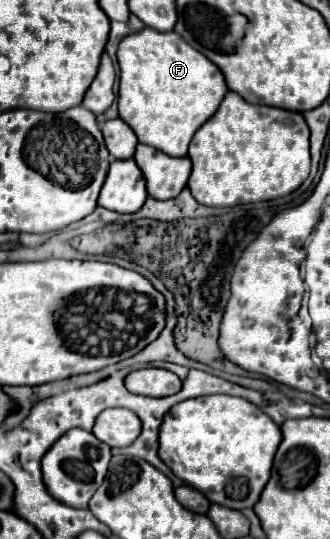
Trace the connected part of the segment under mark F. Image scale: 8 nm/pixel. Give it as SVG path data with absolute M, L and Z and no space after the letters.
M149 27L127 35L119 43L117 59L121 67L119 117L135 131L139 143L173 157L187 155L191 137L219 109L229 91L221 69L175 31L157 33Z

